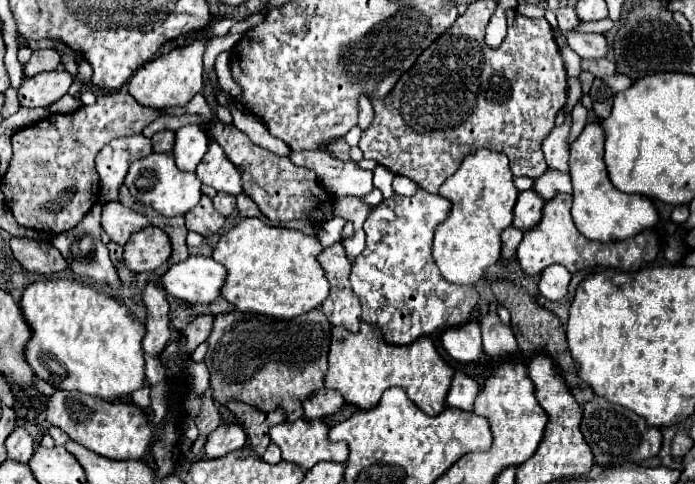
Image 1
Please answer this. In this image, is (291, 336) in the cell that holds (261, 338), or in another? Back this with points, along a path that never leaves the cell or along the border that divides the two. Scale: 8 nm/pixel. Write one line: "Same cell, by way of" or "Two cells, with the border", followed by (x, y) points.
Same cell, by way of (276, 336)

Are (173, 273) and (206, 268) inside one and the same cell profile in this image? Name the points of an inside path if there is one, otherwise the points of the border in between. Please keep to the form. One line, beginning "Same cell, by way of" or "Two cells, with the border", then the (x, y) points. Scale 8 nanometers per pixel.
Same cell, by way of (200, 276)

